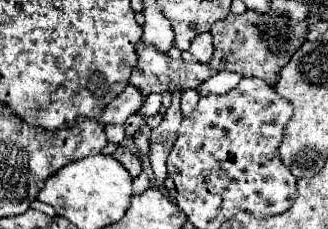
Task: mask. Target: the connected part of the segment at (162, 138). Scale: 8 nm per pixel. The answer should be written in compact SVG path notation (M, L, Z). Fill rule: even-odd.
M179 91L173 93L173 103L167 109L167 115L163 117L161 125L155 127L151 131L151 167L153 167L153 185L157 189L161 189L161 193L167 195L167 187L165 187L165 177L167 177L167 167L165 161L177 141L177 129L181 123L181 109L179 109Z

